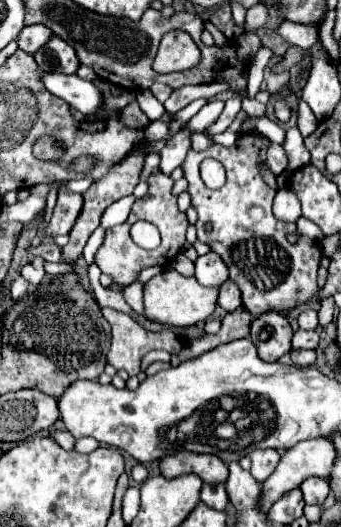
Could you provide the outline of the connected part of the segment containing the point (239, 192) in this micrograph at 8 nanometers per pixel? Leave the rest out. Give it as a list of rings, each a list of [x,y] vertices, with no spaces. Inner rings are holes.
[[[241,132],[231,148],[217,144],[205,152],[189,148],[185,162],[181,164],[183,176],[189,182],[187,192],[191,196],[191,206],[199,214],[199,220],[195,224],[197,238],[205,242],[213,252],[217,252],[231,272],[231,280],[227,280],[219,292],[219,306],[227,312],[233,312],[245,304],[245,308],[249,308],[253,314],[263,314],[267,310],[289,314],[293,308],[303,306],[319,292],[317,266],[321,262],[321,248],[317,246],[315,258],[315,244],[311,238],[301,236],[297,244],[289,244],[285,234],[297,232],[297,226],[281,222],[273,216],[271,206],[275,190],[267,186],[261,174],[269,146],[271,140],[265,136],[255,132]],[[209,156],[223,162],[227,170],[227,182],[219,190],[207,188],[199,176],[199,162],[201,158]]]

